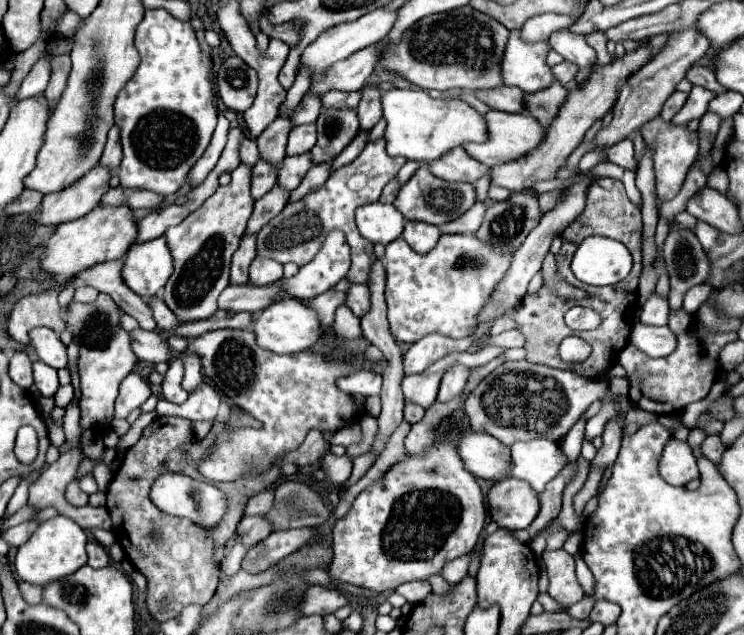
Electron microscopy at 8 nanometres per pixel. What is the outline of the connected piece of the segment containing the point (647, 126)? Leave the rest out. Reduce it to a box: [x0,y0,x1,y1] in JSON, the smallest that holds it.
[642,117,698,201]

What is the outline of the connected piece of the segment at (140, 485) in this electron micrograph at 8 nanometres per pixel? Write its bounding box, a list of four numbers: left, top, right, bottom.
[106,417,280,619]

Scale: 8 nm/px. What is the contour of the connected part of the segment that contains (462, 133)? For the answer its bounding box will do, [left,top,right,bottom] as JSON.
[380,89,484,161]

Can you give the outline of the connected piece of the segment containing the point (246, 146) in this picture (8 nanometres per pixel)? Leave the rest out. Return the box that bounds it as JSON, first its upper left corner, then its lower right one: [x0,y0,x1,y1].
[240,139,258,167]

